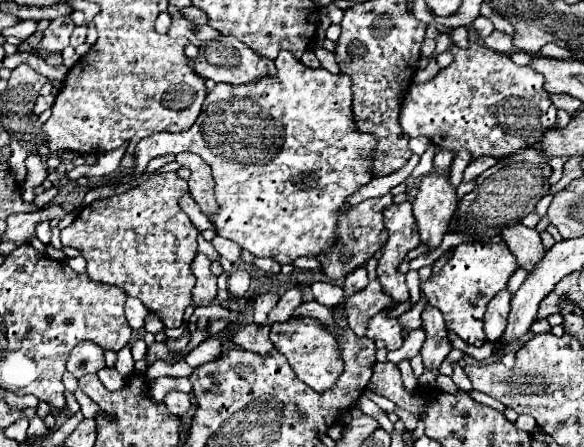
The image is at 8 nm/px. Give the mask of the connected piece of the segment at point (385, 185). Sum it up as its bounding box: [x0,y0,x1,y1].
[347,154,419,206]

